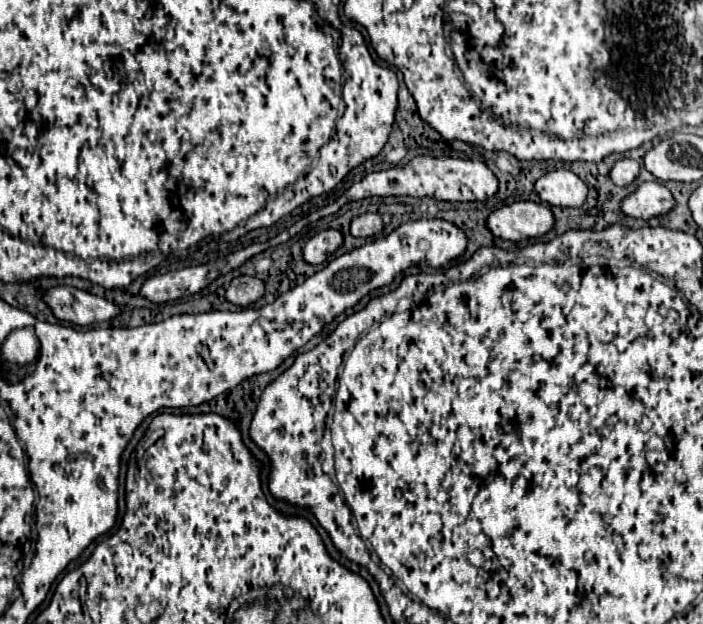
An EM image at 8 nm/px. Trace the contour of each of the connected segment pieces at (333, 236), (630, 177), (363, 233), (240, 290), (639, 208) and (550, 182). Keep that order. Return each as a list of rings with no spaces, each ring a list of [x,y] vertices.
[[[327,229],[327,231],[319,231],[317,235],[313,235],[307,245],[303,247],[303,257],[307,263],[317,265],[317,263],[325,263],[329,255],[333,255],[343,243],[343,235],[337,229]]]
[[[633,159],[617,161],[615,167],[613,167],[613,183],[619,185],[619,187],[631,185],[637,175],[639,175],[639,163],[633,161]]]
[[[365,213],[351,221],[351,235],[353,237],[373,237],[373,235],[381,233],[383,227],[385,227],[385,223],[379,213]]]
[[[237,277],[231,281],[225,297],[227,301],[231,301],[233,305],[239,305],[239,307],[249,307],[253,305],[255,301],[259,301],[265,293],[265,283],[257,277]]]
[[[653,181],[653,183],[641,183],[633,195],[625,197],[623,213],[639,219],[665,217],[675,209],[675,205],[677,201],[673,193],[665,185]]]
[[[555,169],[535,183],[541,201],[555,207],[581,207],[587,199],[587,185],[571,171]]]

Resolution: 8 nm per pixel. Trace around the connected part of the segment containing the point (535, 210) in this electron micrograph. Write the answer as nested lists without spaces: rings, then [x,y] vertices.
[[[519,201],[493,211],[487,227],[495,237],[509,241],[525,241],[547,235],[555,225],[555,215],[547,205],[533,201]]]

